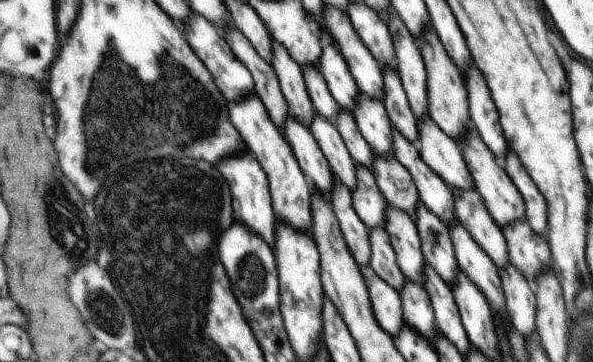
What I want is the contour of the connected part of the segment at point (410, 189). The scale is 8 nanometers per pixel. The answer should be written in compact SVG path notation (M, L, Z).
M373 154L370 170L386 204L406 211L414 220L419 198L406 168L393 155L383 157Z

